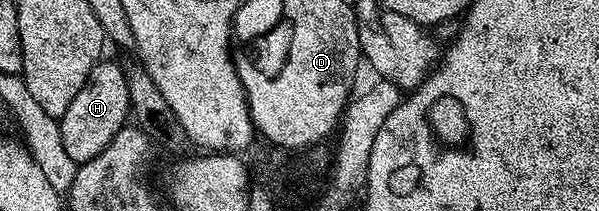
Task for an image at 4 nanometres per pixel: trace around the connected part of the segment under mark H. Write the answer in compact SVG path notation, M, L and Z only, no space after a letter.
M99 61L91 69L83 89L75 93L75 101L71 101L67 113L63 113L59 121L67 157L71 157L71 161L78 165L91 161L91 157L99 157L99 153L107 149L115 133L119 133L119 129L126 126L131 115L125 68L120 62L118 64L105 62Z

